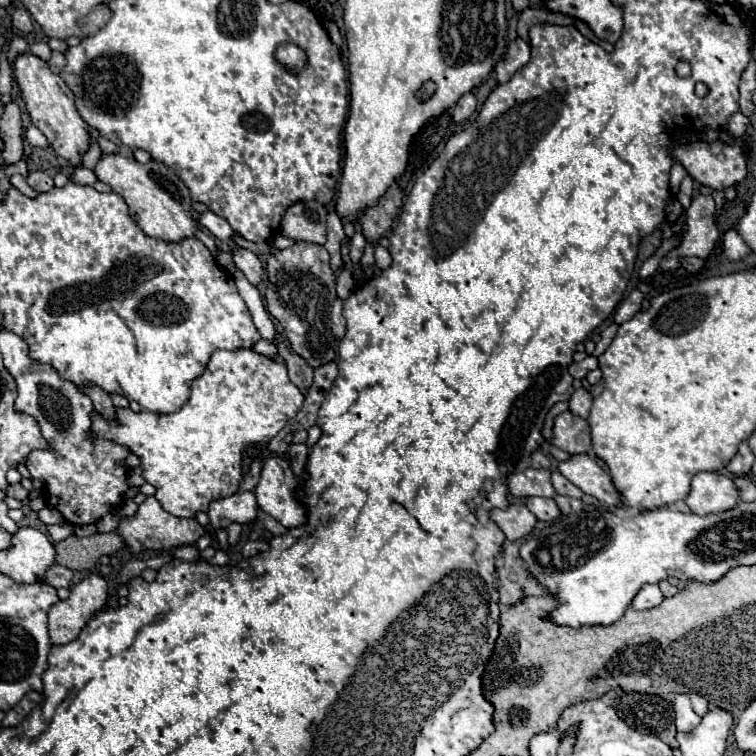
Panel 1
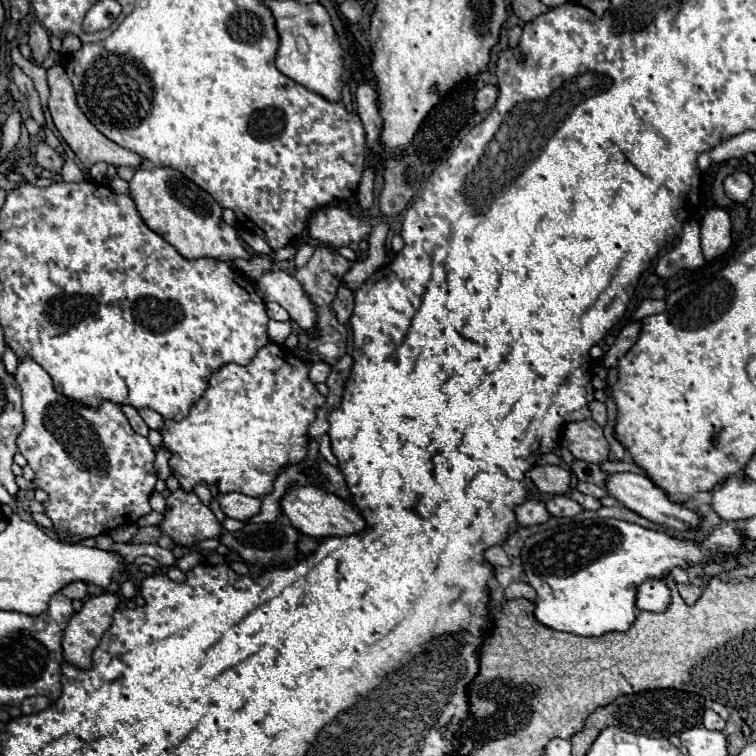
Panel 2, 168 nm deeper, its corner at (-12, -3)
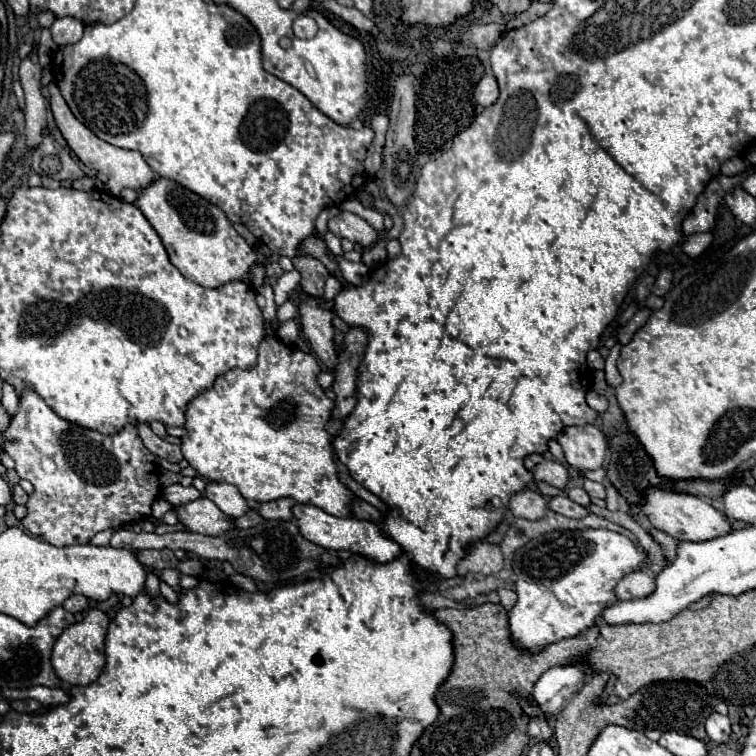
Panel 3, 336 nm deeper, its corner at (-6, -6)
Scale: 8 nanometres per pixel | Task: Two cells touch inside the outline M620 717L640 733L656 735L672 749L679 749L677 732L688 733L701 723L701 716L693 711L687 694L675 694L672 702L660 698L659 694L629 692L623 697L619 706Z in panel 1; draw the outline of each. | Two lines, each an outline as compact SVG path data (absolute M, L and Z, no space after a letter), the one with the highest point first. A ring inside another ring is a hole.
M629 692L619 706L620 717L640 733L656 735L672 749L679 749L672 704L659 694Z
M675 694L671 704L676 732L688 733L701 723L701 716L693 711L687 694Z

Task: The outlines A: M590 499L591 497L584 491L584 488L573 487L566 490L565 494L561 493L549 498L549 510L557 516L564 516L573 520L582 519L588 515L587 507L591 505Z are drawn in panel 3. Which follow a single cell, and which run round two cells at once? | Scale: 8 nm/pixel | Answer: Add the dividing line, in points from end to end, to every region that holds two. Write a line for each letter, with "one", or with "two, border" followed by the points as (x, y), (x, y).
A: two, border (565, 493), (572, 500), (586, 508)

